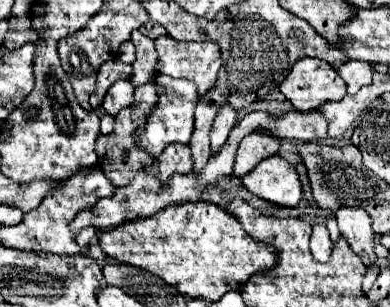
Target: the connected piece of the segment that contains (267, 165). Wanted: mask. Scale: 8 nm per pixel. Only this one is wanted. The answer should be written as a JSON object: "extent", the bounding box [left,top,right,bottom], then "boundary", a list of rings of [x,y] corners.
{"extent":[243,155,301,207],"boundary":[[[273,155],[263,159],[243,179],[247,191],[279,207],[297,207],[301,201],[301,183],[293,165]]]}

